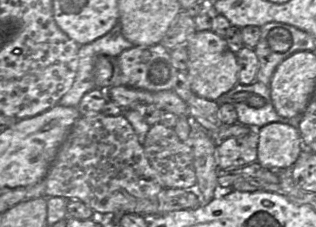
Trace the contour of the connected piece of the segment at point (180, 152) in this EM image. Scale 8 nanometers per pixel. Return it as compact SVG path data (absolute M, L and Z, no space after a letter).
M153 125L146 134L143 150L160 180L160 187L169 190L196 188L192 148L181 142L174 129Z

